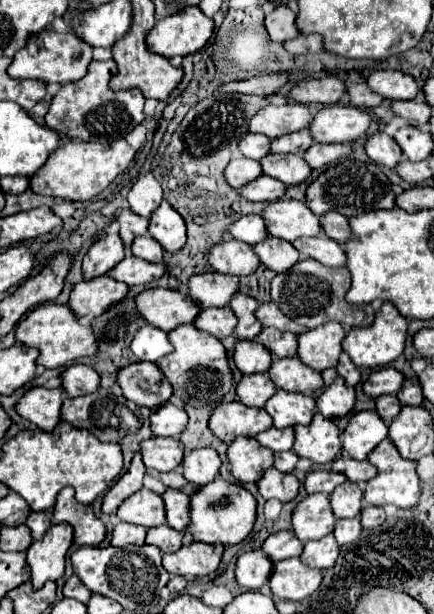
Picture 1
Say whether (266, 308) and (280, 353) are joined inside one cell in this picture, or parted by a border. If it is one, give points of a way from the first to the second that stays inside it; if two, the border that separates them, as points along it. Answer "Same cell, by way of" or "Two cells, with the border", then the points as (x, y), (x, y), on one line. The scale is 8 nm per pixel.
Two cells, with the border (264, 327), (280, 329), (281, 331), (291, 332), (298, 336)

